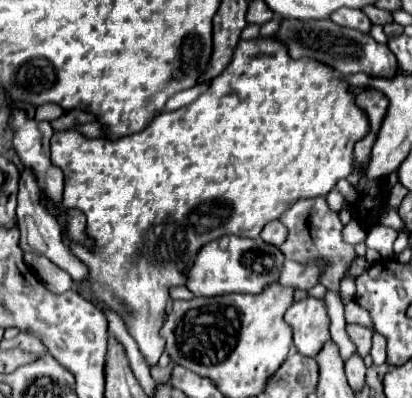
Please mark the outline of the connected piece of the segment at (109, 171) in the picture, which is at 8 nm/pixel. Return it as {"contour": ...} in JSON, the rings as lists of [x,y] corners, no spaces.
{"contour":[[[253,38],[253,40],[239,40],[235,54],[233,54],[233,68],[231,64],[217,76],[213,78],[211,86],[207,92],[203,92],[195,102],[185,106],[183,110],[175,112],[165,112],[157,116],[147,128],[141,132],[123,136],[119,140],[107,140],[107,138],[85,138],[77,130],[65,130],[65,132],[55,132],[51,138],[51,162],[63,170],[65,176],[65,190],[63,190],[63,200],[61,208],[77,208],[87,216],[87,234],[95,240],[97,250],[89,252],[79,244],[71,244],[71,250],[77,258],[81,258],[91,272],[91,278],[85,286],[93,290],[97,298],[101,298],[107,306],[117,310],[125,324],[129,334],[135,338],[139,344],[141,354],[149,364],[157,364],[165,340],[159,338],[161,324],[167,314],[167,304],[169,304],[169,286],[179,286],[185,284],[185,272],[191,268],[193,258],[197,256],[199,248],[211,240],[217,240],[221,236],[233,234],[233,236],[245,236],[245,238],[257,238],[261,228],[277,220],[287,208],[291,208],[297,200],[301,198],[317,198],[325,196],[341,178],[347,178],[349,172],[353,170],[353,146],[355,142],[363,140],[369,134],[369,120],[365,112],[357,106],[355,94],[349,90],[349,84],[329,66],[323,62],[317,62],[313,58],[299,58],[293,60],[289,56],[287,44],[277,38]]]}

